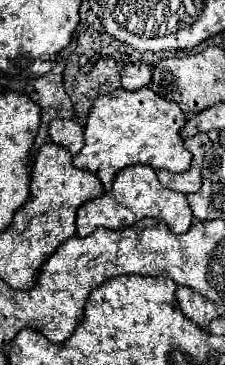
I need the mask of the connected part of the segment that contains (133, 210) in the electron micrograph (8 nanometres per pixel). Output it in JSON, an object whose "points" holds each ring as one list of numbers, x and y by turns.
{"points":[[131,165,131,167,125,167,115,177,113,189,109,193,101,195,97,199,91,199,79,207,79,211,77,211,77,235,87,237,99,227,125,229,125,227,131,227,133,223,141,221,143,217,155,217,155,219,165,221,169,225,169,229,177,235,185,233,193,223,193,213,189,209,187,195,161,187,157,173,151,167]]}

